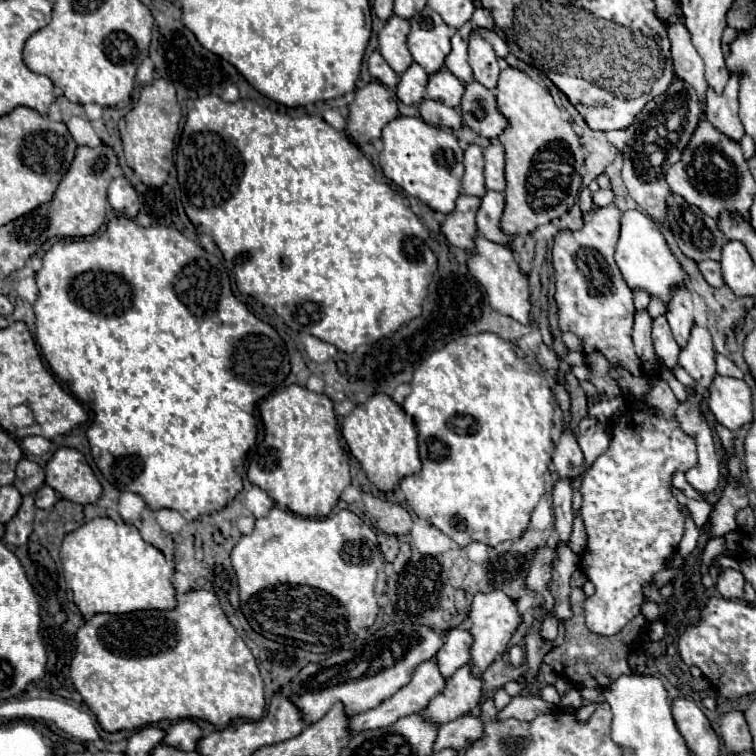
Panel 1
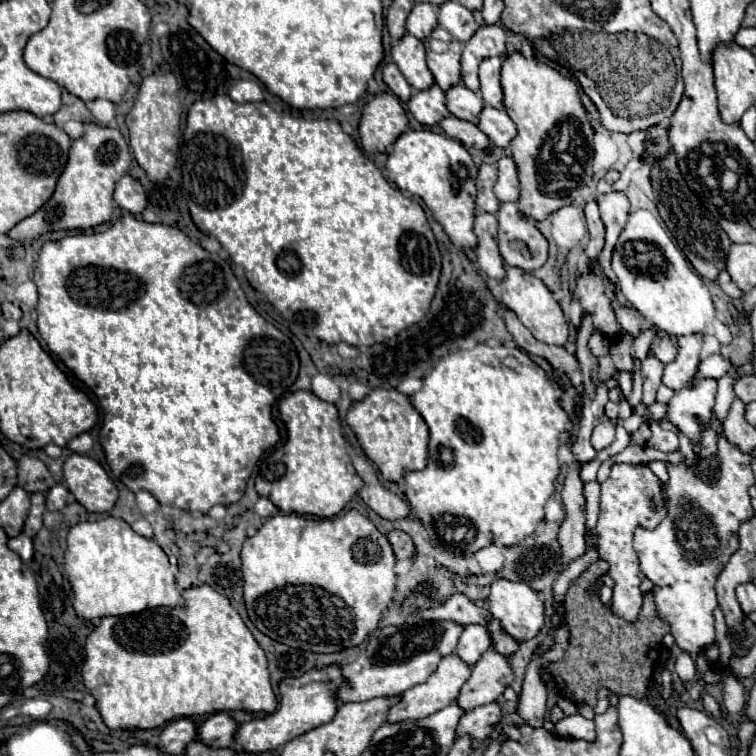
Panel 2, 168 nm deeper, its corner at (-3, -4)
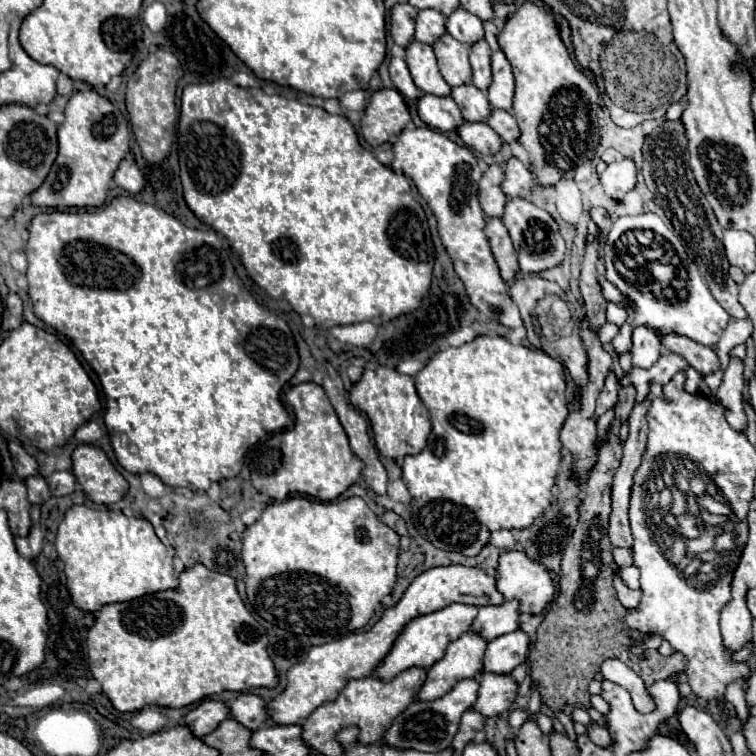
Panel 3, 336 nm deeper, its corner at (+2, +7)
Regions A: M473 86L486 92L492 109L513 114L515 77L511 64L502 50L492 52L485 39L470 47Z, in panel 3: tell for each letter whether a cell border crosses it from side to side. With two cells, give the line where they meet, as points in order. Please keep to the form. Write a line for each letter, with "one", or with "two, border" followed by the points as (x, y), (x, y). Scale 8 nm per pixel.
A: two, border (492, 52), (490, 55), (491, 82), (486, 91)

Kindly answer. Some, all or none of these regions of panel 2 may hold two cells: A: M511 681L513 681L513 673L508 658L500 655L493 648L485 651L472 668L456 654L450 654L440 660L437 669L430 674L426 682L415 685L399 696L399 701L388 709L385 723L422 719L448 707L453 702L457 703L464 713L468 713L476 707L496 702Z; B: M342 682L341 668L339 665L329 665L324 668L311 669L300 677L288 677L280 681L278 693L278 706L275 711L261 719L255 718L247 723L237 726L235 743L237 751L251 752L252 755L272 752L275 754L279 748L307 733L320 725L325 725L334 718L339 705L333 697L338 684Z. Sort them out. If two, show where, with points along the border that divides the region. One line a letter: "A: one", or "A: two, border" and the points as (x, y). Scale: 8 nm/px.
A: two, border (471, 668), (469, 676), (455, 697), (455, 701)
B: one

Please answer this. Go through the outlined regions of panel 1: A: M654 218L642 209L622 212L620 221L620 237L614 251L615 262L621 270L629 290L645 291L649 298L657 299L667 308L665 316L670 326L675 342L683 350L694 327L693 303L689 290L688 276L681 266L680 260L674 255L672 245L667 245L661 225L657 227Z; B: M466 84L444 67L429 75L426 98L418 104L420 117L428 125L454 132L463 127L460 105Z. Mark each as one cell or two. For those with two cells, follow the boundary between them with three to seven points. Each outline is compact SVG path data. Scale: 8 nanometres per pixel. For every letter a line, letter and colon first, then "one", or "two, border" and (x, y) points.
A: two, border (686, 285), (672, 296), (667, 308)
B: two, border (426, 98), (432, 98), (458, 109)

